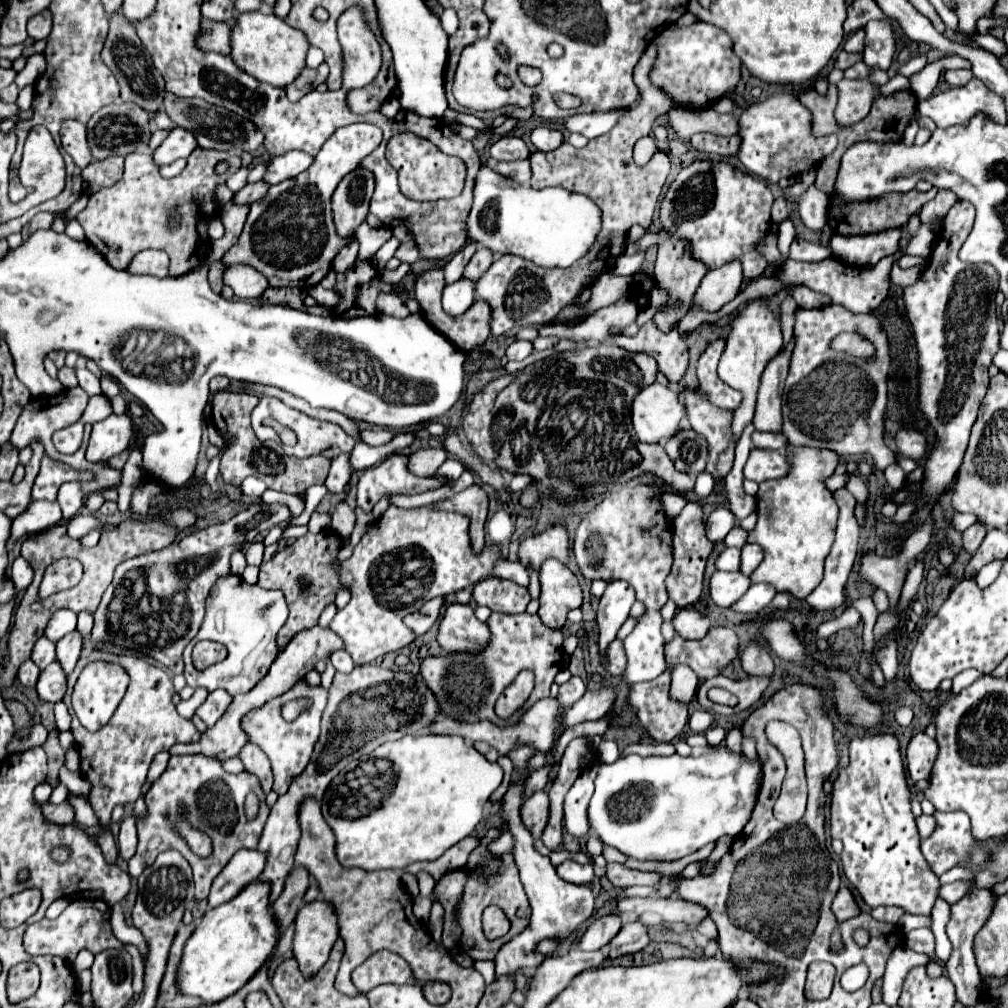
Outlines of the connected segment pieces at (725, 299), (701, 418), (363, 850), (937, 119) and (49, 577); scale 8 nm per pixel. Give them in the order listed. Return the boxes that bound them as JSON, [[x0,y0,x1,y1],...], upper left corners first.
[[692,261,742,313],[686,391,734,477],[322,735,502,871],[918,77,1006,129],[40,559,82,597]]

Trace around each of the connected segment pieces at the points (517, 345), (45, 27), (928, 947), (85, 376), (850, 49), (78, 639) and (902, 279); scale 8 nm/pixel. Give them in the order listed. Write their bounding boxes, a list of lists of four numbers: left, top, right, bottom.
[[506,339,532,361],[28,9,52,41],[906,929,934,957],[78,373,100,397],[844,29,864,53],[56,631,84,675],[892,258,928,287]]

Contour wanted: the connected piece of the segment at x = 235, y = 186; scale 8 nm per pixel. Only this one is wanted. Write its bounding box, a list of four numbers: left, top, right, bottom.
[226,167,248,191]

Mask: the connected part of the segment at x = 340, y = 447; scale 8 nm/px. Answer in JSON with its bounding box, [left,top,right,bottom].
[252,397,356,457]

